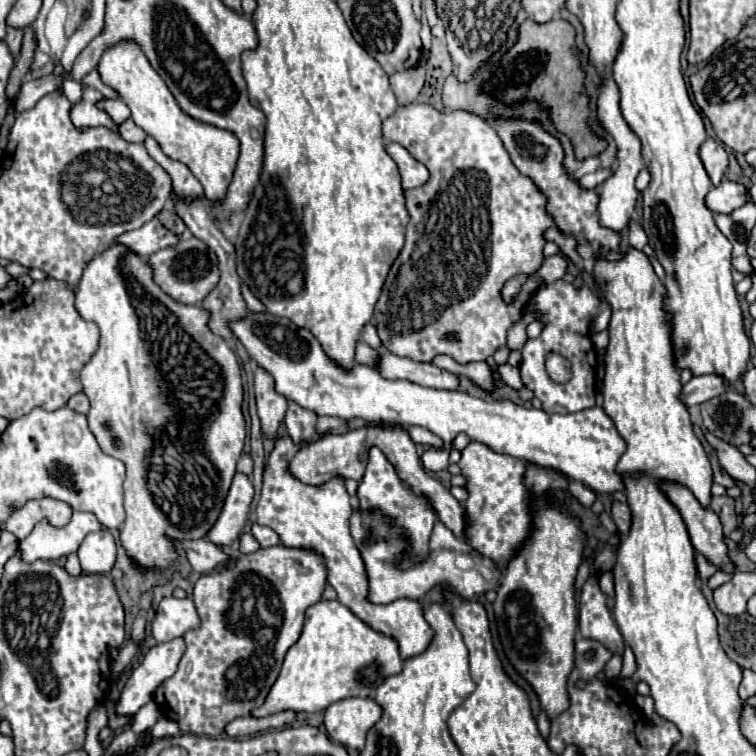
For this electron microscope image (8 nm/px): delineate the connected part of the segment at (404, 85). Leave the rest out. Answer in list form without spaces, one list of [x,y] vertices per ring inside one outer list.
[[[414,66],[410,70],[392,74],[390,84],[400,106],[412,104],[424,86],[424,66]]]

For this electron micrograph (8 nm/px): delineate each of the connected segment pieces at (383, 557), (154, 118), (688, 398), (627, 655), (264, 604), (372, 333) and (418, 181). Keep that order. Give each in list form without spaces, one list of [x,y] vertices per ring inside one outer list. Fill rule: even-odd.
[[[354,510],[350,518],[350,534],[362,554],[366,576],[368,576],[368,602],[372,604],[390,604],[400,598],[420,600],[434,586],[450,586],[462,598],[472,598],[494,590],[500,584],[502,574],[494,568],[492,560],[474,552],[464,540],[456,538],[440,520],[434,526],[430,538],[430,556],[426,562],[420,562],[408,570],[398,570],[396,562],[408,548],[404,532],[392,524],[390,518],[384,518],[378,512],[360,512]]]
[[[122,40],[122,42],[106,48],[104,54],[100,56],[96,70],[102,78],[102,82],[106,86],[110,86],[112,90],[116,90],[116,94],[128,104],[128,108],[132,112],[130,118],[136,122],[136,126],[140,126],[148,136],[152,136],[168,158],[178,160],[190,168],[190,172],[204,186],[204,194],[210,202],[220,200],[226,194],[234,168],[236,168],[238,150],[240,150],[238,138],[228,130],[222,130],[222,128],[216,128],[210,124],[202,124],[202,122],[186,116],[180,110],[178,102],[174,100],[172,92],[168,90],[166,82],[150,66],[146,54],[142,52],[142,48],[136,42]]]
[[[710,374],[710,376],[694,376],[688,384],[684,384],[680,400],[686,406],[696,406],[702,404],[710,398],[720,396],[726,390],[726,384],[720,376]]]
[[[626,648],[626,652],[624,652],[624,662],[622,662],[622,670],[620,670],[620,678],[632,676],[634,670],[636,670],[636,658],[634,658],[632,650]]]
[[[282,544],[278,546],[272,546],[272,548],[262,548],[262,550],[256,550],[252,554],[240,554],[232,566],[224,566],[224,568],[218,568],[210,574],[204,574],[200,576],[200,580],[196,582],[194,586],[194,606],[196,606],[196,612],[200,616],[200,626],[194,628],[194,630],[188,630],[184,634],[184,640],[186,640],[186,652],[178,664],[178,670],[174,672],[174,676],[166,678],[154,692],[154,702],[160,710],[160,714],[168,720],[174,720],[178,722],[180,730],[184,734],[206,734],[206,736],[218,736],[224,732],[224,726],[228,722],[232,722],[234,718],[238,716],[250,716],[250,710],[252,708],[258,708],[262,706],[270,686],[274,684],[278,672],[280,672],[280,666],[282,666],[282,660],[284,660],[284,654],[288,652],[288,648],[300,638],[302,634],[302,624],[304,624],[304,614],[306,610],[316,604],[320,598],[322,598],[322,592],[324,592],[324,586],[326,586],[326,568],[324,568],[324,560],[322,556],[318,556],[316,552],[310,552],[310,550],[298,550],[298,548],[286,548]],[[244,598],[250,598],[250,606],[244,604]]]
[[[368,324],[368,326],[364,328],[364,332],[362,332],[362,340],[364,340],[368,346],[376,348],[376,350],[384,350],[384,346],[382,346],[382,340],[378,338],[378,334],[376,334],[376,328],[374,328],[372,324]]]
[[[390,142],[386,146],[386,150],[388,150],[388,154],[394,158],[394,162],[400,168],[400,176],[402,176],[404,190],[416,188],[416,186],[422,186],[422,184],[428,182],[428,178],[430,178],[428,168],[422,162],[418,162],[404,146],[400,146],[396,142]]]

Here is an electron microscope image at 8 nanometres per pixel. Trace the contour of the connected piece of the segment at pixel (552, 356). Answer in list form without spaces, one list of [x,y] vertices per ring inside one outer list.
[[[550,352],[546,356],[546,372],[554,382],[566,384],[570,380],[570,362],[562,354]]]

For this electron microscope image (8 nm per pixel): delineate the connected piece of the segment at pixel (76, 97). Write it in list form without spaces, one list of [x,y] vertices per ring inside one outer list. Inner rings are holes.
[[[64,80],[64,84],[62,84],[62,90],[64,90],[64,94],[66,94],[66,98],[70,100],[70,102],[80,102],[82,98],[82,84],[80,82],[74,82],[74,80]]]

